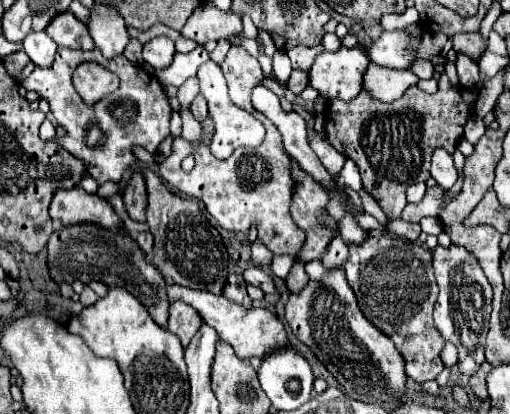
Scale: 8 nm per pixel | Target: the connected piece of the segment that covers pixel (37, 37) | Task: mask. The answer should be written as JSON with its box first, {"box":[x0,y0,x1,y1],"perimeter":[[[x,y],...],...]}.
{"box":[23,32,57,66],"perimeter":[[[33,32],[25,38],[23,50],[37,66],[51,66],[51,62],[55,60],[57,44],[45,32]]]}

